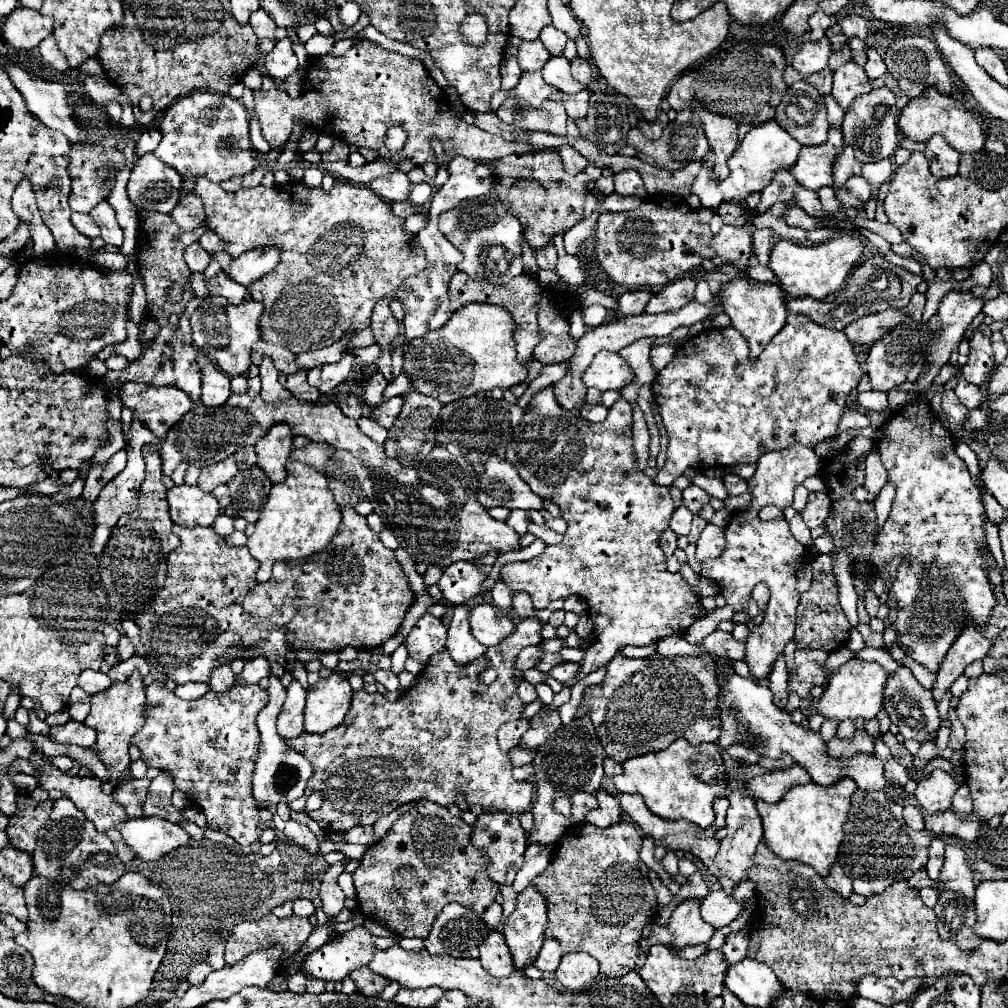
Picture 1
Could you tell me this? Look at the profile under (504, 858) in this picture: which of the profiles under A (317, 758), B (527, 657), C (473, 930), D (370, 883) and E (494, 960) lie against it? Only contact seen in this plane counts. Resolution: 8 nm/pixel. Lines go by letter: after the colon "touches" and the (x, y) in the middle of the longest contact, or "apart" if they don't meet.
A: touches (502, 809)
B: apart
C: apart
D: touches (483, 857)
E: apart

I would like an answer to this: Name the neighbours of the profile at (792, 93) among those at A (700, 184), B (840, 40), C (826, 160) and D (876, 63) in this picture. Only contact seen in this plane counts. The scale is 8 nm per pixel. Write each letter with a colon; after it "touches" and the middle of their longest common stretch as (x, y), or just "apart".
A: touches (787, 132)
B: apart
C: touches (819, 144)
D: apart

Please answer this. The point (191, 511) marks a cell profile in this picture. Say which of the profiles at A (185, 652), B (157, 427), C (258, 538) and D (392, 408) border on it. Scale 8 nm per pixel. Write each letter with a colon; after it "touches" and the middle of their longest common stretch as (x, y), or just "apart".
A: touches (191, 527)
B: apart
C: apart
D: apart

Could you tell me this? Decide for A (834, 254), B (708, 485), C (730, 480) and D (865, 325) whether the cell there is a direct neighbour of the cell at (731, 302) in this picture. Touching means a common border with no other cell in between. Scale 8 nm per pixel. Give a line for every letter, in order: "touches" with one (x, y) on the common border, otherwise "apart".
A: touches (780, 289)
B: apart
C: apart
D: apart

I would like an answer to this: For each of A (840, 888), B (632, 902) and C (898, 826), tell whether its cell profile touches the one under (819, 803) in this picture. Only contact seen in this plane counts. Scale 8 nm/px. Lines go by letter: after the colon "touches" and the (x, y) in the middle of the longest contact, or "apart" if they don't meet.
A: touches (829, 869)
B: apart
C: touches (845, 824)

